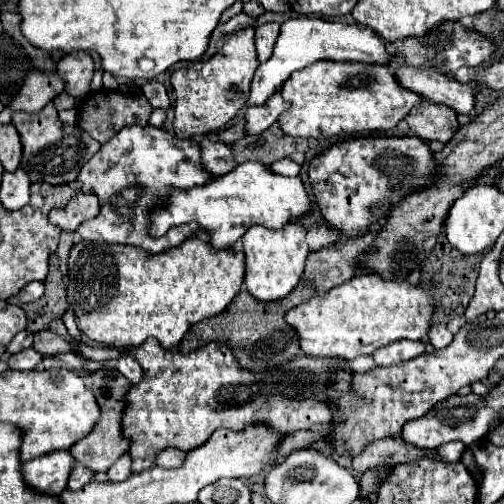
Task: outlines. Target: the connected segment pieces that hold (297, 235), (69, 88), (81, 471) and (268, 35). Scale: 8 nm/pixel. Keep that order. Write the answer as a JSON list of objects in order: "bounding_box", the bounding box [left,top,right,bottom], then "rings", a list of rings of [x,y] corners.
[{"bounding_box":[242,224,310,302],"rings":[[[288,224],[282,230],[266,230],[260,226],[252,226],[242,236],[244,254],[246,254],[244,286],[258,302],[282,300],[298,286],[304,272],[306,256],[310,252],[304,236],[306,230],[298,224]]]},{"bounding_box":[56,52,94,98],"rings":[[[74,52],[60,58],[56,64],[58,72],[66,80],[66,92],[74,98],[86,96],[90,92],[90,82],[94,74],[94,60],[86,52]]]},{"bounding_box":[68,462,94,490],"rings":[[[76,462],[76,464],[74,464],[74,470],[72,470],[70,478],[68,478],[68,488],[80,490],[82,486],[86,486],[86,484],[92,480],[92,476],[94,476],[92,470],[88,470],[88,468],[84,468],[82,464]]]},{"bounding_box":[256,22,280,62],"rings":[[[275,22],[266,23],[256,28],[256,50],[258,50],[260,62],[266,62],[272,56],[279,32],[280,25]]]}]

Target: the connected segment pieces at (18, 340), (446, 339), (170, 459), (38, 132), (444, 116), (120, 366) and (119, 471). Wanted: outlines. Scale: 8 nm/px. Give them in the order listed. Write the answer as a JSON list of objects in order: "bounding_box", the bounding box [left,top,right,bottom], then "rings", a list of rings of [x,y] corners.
[{"bounding_box":[6,332,32,354],"rings":[[[18,332],[18,334],[14,336],[14,340],[6,346],[6,352],[8,352],[8,354],[16,354],[16,352],[26,350],[26,348],[30,348],[30,346],[32,346],[32,334],[30,334],[30,332]]]},{"bounding_box":[428,324,452,350],"rings":[[[434,324],[428,332],[428,338],[430,338],[430,344],[436,350],[440,350],[440,348],[446,348],[452,342],[452,332],[444,324]]]},{"bounding_box":[156,448,186,468],"rings":[[[166,448],[166,450],[162,450],[158,454],[156,464],[164,466],[164,468],[176,468],[176,466],[180,466],[184,462],[184,456],[186,456],[186,452],[182,452],[178,448]]]},{"bounding_box":[12,102,100,184],"rings":[[[50,102],[40,112],[14,112],[12,124],[16,126],[22,142],[22,168],[28,172],[30,182],[70,184],[76,182],[80,168],[100,150],[100,144],[82,132],[78,126],[68,126],[58,120],[58,112]]]},{"bounding_box":[406,102,458,142],"rings":[[[420,102],[410,110],[406,116],[406,122],[410,126],[410,132],[426,142],[438,140],[438,142],[450,142],[450,138],[458,130],[458,120],[456,112],[450,110],[448,106],[438,106],[432,102]]]},{"bounding_box":[116,356,142,384],"rings":[[[120,356],[118,362],[116,362],[116,370],[124,378],[128,378],[132,384],[138,384],[140,378],[142,378],[142,368],[140,368],[140,364],[132,356]]]},{"bounding_box":[106,454,132,482],"rings":[[[124,454],[124,456],[120,456],[118,460],[116,460],[116,464],[106,472],[108,474],[108,480],[110,482],[124,482],[130,474],[132,474],[132,470],[130,470],[130,464],[132,464],[132,458],[130,458],[130,454]]]}]

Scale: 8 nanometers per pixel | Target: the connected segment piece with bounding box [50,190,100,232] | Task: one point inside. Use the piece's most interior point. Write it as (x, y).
(83, 206)

